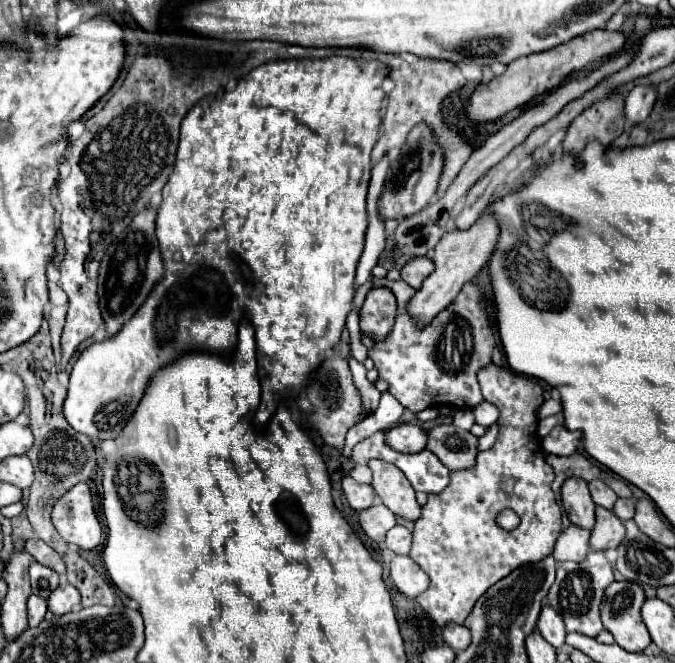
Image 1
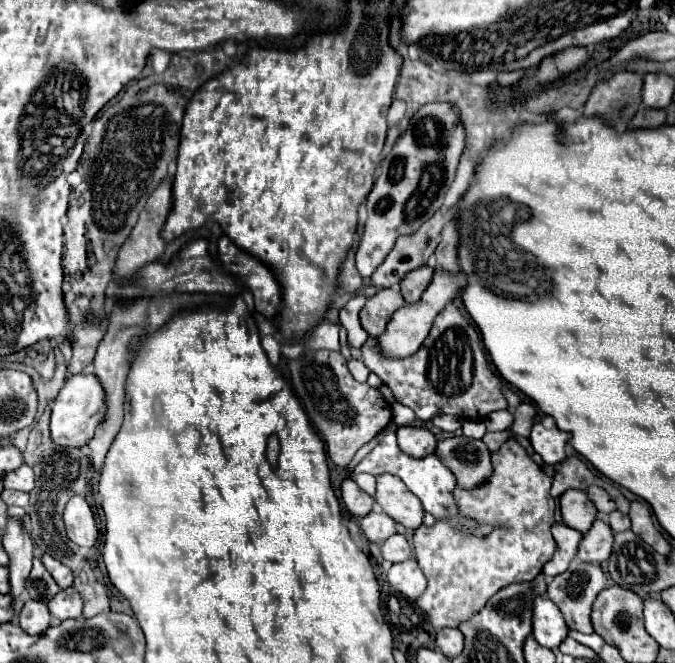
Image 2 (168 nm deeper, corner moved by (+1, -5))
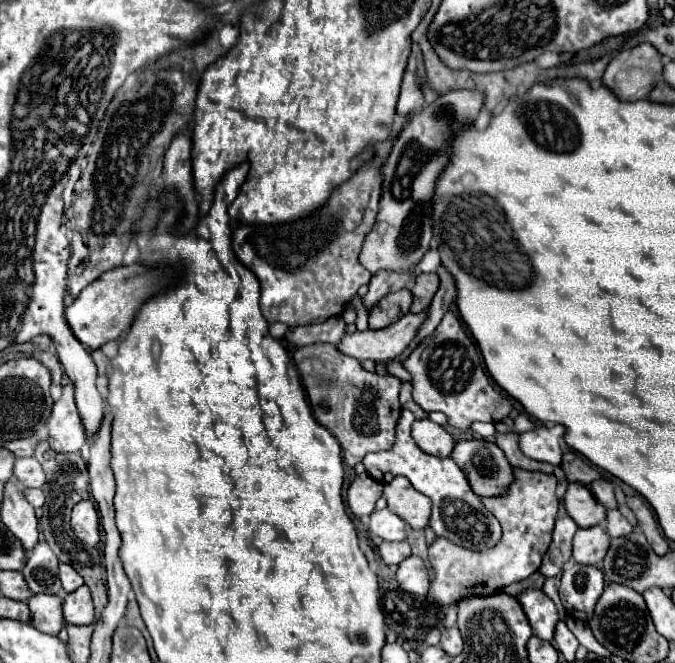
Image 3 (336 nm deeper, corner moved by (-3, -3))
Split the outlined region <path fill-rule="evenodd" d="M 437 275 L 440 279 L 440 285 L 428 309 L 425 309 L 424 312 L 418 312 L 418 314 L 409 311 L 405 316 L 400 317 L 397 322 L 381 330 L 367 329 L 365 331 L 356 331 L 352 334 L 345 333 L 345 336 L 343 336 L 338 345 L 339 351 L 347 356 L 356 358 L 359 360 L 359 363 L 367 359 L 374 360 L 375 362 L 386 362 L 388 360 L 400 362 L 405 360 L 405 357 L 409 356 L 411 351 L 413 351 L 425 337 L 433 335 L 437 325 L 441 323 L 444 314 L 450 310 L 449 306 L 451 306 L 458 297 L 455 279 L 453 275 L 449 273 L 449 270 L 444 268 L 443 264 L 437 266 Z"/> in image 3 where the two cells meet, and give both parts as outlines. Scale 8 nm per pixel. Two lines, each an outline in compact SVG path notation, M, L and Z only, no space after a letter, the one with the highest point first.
M443 264L437 266L437 275L440 279L440 285L428 308L428 317L424 320L424 324L421 325L421 329L419 329L419 333L417 333L414 342L410 344L405 352L400 353L400 355L394 359L396 362L405 360L405 357L409 356L411 351L413 351L425 337L433 335L437 325L441 323L444 314L450 310L449 306L451 306L458 297L455 279L453 275L449 273L449 270L444 268Z
M428 309L418 314L409 313L397 322L381 330L356 331L345 333L338 349L340 352L362 363L364 360L375 362L393 361L412 344L428 317Z

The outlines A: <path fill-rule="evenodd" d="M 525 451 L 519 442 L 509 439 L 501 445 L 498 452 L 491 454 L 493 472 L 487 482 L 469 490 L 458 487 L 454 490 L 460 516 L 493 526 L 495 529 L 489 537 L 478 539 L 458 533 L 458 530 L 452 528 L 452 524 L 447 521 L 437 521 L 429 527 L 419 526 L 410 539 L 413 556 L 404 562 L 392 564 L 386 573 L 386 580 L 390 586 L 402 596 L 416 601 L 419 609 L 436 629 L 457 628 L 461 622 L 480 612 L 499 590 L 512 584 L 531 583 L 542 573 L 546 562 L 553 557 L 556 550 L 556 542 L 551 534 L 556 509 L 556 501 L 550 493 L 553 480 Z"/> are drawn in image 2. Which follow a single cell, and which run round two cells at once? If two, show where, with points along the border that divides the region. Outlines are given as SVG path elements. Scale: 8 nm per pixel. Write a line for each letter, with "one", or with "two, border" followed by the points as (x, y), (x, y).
A: two, border (413, 556), (426, 580), (426, 587), (416, 598), (416, 601)

